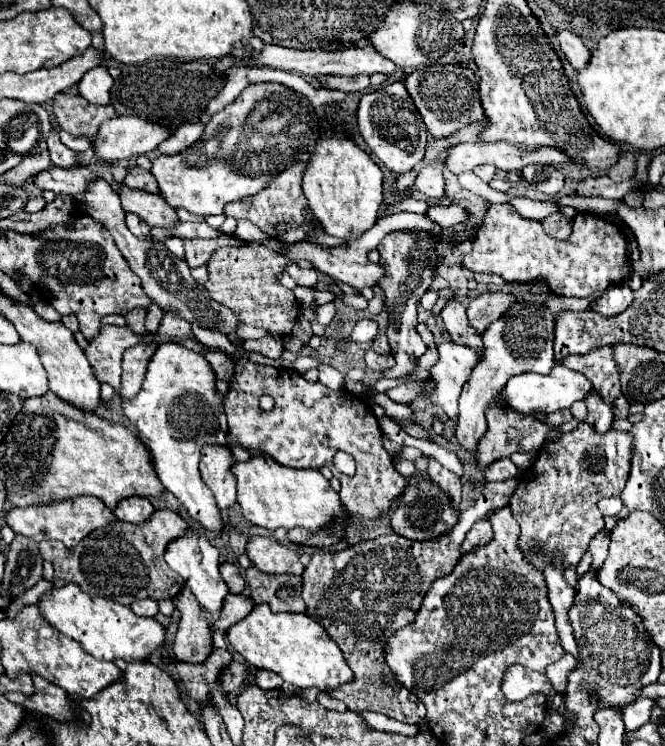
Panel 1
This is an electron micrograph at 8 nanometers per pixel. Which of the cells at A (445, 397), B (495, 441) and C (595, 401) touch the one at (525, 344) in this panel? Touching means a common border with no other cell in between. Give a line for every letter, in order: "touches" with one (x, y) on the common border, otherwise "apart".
A: touches (462, 388)
B: touches (486, 424)
C: apart

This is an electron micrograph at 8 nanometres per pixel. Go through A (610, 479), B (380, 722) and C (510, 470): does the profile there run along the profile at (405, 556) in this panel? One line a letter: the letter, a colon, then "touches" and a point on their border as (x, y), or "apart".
A: touches (513, 492)
B: touches (378, 712)
C: touches (501, 481)

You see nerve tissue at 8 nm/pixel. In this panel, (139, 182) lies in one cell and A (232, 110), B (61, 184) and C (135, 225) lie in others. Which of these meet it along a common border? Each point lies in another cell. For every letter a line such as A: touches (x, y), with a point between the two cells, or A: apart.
A: touches (155, 180)
B: apart
C: apart

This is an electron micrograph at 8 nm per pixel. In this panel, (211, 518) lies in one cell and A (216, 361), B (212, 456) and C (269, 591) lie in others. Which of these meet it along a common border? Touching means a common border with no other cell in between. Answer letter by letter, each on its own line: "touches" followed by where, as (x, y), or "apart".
A: touches (210, 366)
B: touches (201, 477)
C: apart

